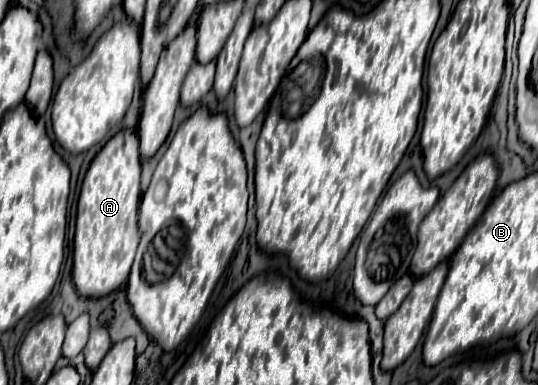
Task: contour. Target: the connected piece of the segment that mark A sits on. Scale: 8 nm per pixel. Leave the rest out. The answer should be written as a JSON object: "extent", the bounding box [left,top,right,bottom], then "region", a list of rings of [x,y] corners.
{"extent":[73,131,141,297],"region":[[[135,131],[115,133],[91,161],[77,201],[73,239],[73,283],[83,297],[103,297],[119,289],[127,277],[139,245],[137,209],[141,201],[141,157]]]}

